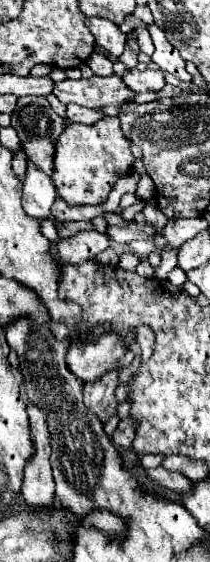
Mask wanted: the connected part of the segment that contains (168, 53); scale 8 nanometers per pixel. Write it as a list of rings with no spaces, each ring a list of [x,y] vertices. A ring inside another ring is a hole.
[[[147,24],[147,30],[151,34],[151,40],[155,44],[155,52],[151,56],[151,60],[165,72],[177,76],[183,82],[191,82],[191,74],[185,70],[185,60],[181,58],[181,54],[177,54],[177,50],[167,42],[165,34],[161,32],[161,28],[157,24]]]

